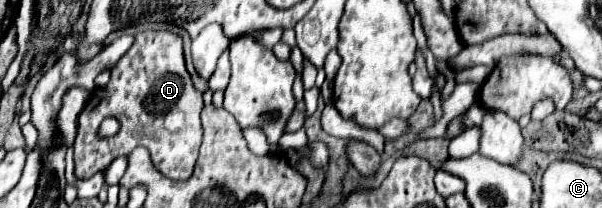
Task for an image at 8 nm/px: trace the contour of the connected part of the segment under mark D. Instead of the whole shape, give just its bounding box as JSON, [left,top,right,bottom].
[75,31,203,179]

